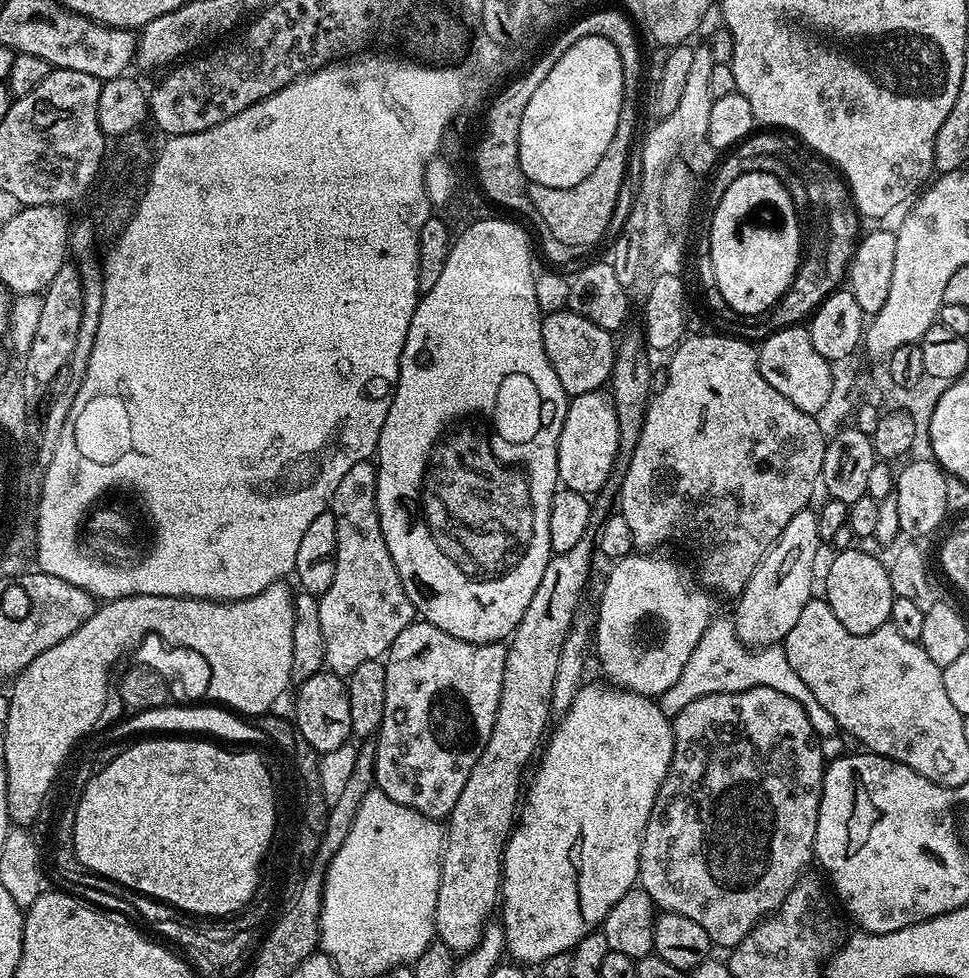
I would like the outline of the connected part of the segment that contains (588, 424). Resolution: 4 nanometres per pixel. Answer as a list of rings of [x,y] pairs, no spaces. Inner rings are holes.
[[[611,391],[587,392],[571,397],[568,401],[566,418],[562,422],[562,434],[558,438],[558,470],[556,474],[559,483],[570,490],[578,490],[578,494],[591,497],[593,494],[599,493],[603,489],[600,487],[611,478],[612,467],[617,467],[619,455],[618,414]]]

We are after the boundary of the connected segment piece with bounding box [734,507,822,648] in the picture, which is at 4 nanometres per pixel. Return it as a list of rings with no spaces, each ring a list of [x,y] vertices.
[[[806,507],[790,522],[754,570],[750,582],[740,591],[736,604],[736,637],[749,648],[779,645],[790,634],[794,622],[802,615],[802,606],[813,599],[812,579],[816,576],[816,555],[822,541],[818,534],[816,512]]]

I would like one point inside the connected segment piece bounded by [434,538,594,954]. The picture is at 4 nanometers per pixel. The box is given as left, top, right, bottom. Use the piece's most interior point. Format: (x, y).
(477, 830)

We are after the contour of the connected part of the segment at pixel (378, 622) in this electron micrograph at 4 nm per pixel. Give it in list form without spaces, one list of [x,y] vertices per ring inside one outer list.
[[[371,459],[354,462],[354,466],[346,470],[342,482],[338,482],[338,490],[334,490],[332,495],[330,511],[336,519],[336,565],[334,582],[330,582],[330,586],[318,597],[318,618],[322,622],[327,671],[347,678],[351,672],[358,670],[358,666],[362,666],[362,662],[381,659],[394,638],[398,638],[398,634],[402,634],[406,626],[413,624],[418,613],[398,578],[396,563],[394,558],[390,558],[390,550],[382,534],[376,497],[376,466]]]

